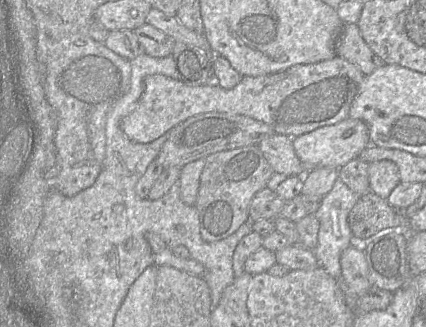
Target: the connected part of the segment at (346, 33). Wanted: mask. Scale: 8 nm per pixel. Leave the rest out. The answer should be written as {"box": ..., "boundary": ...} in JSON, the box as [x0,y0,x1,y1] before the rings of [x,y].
{"box":[335,24,385,76],"boundary":[[[343,24],[336,39],[335,51],[336,56],[356,65],[365,76],[385,64],[362,38],[357,24]]]}

